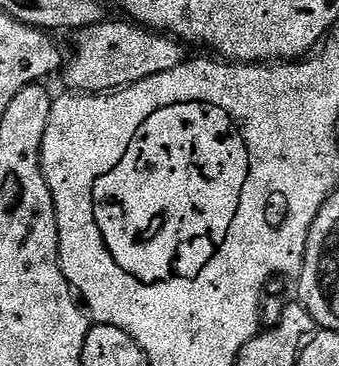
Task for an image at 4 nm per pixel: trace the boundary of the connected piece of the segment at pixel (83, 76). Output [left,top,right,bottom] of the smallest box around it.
[61,20,188,94]

